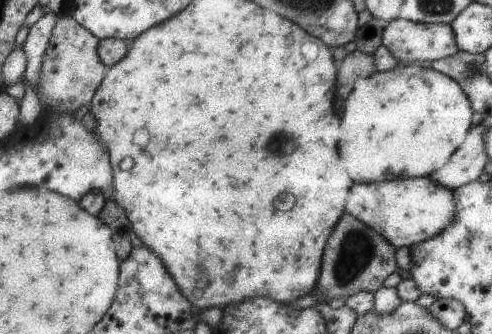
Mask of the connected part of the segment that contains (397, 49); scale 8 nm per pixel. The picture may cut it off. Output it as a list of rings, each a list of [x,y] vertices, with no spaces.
[[[398,18],[387,23],[384,28],[383,45],[388,47],[390,53],[402,64],[414,61],[438,61],[452,57],[460,51],[452,24],[426,24]]]

